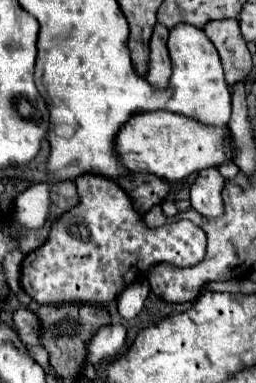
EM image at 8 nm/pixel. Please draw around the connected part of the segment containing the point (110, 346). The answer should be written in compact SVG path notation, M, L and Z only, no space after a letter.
M107 325L95 333L87 347L87 361L97 365L105 357L113 357L125 343L125 327L123 325Z

